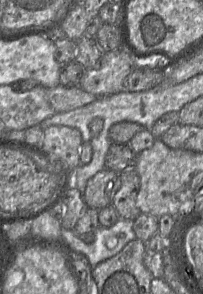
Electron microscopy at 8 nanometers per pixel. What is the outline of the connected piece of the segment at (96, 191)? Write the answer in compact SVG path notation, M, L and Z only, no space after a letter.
M109 169L97 172L87 181L82 194L86 207L101 210L112 204L113 197L119 188L119 173Z

